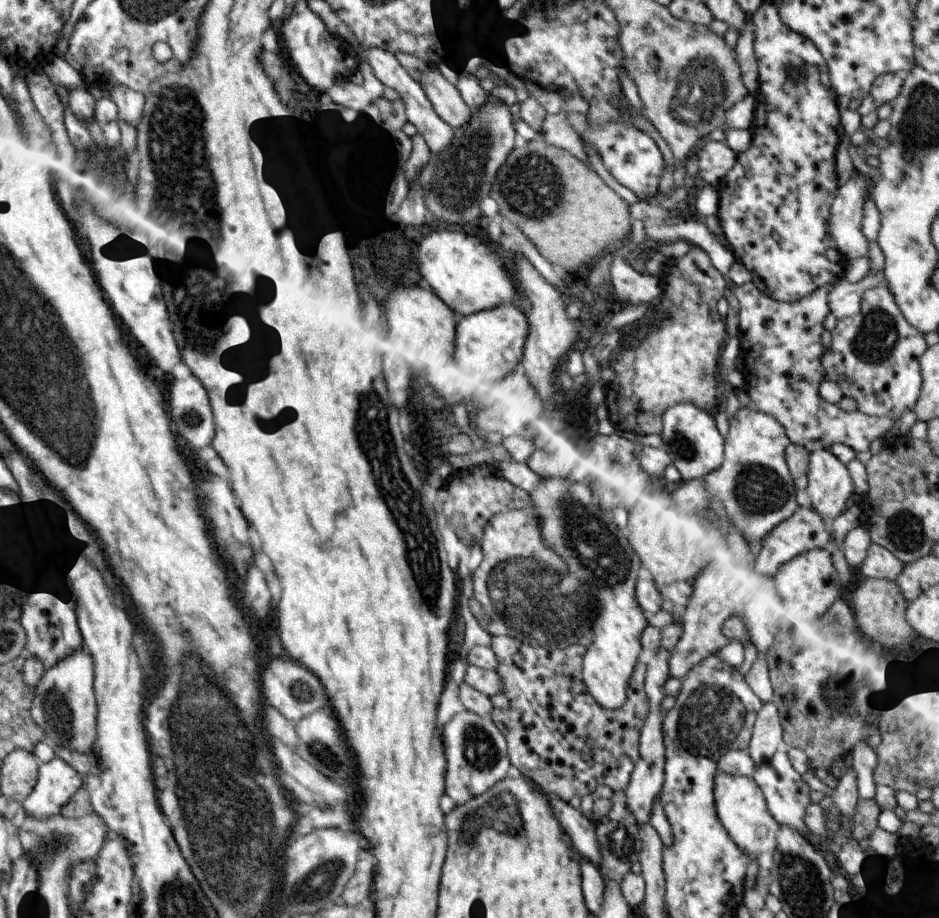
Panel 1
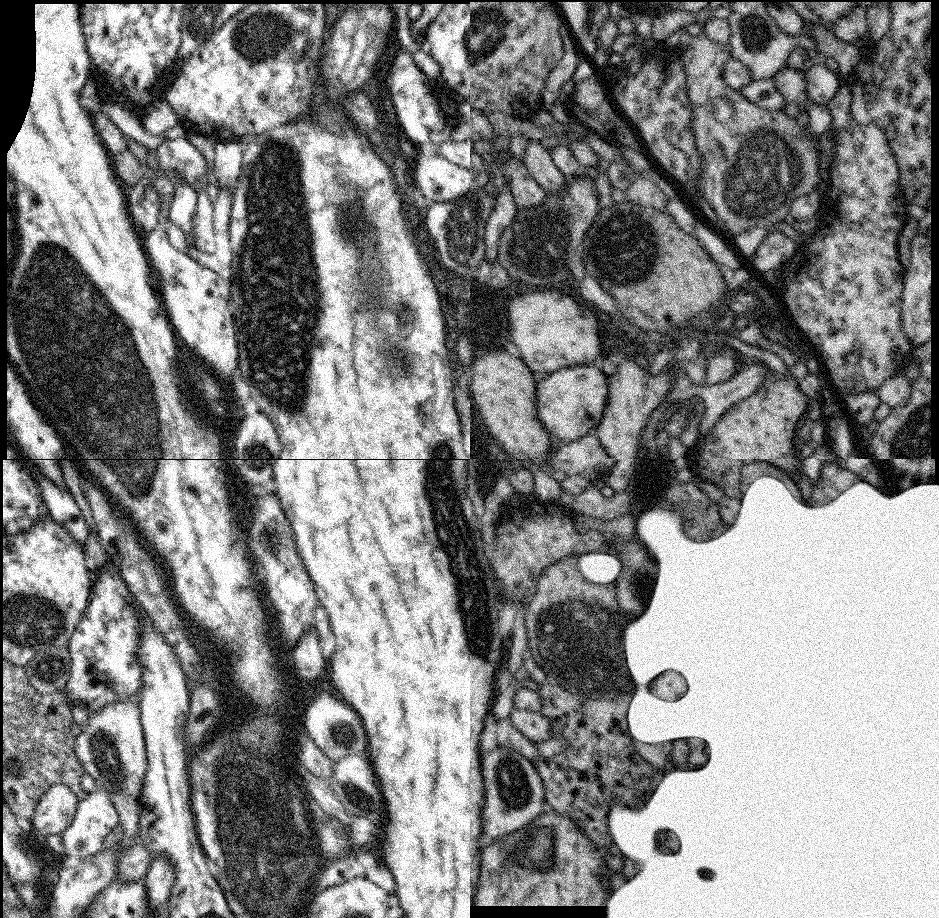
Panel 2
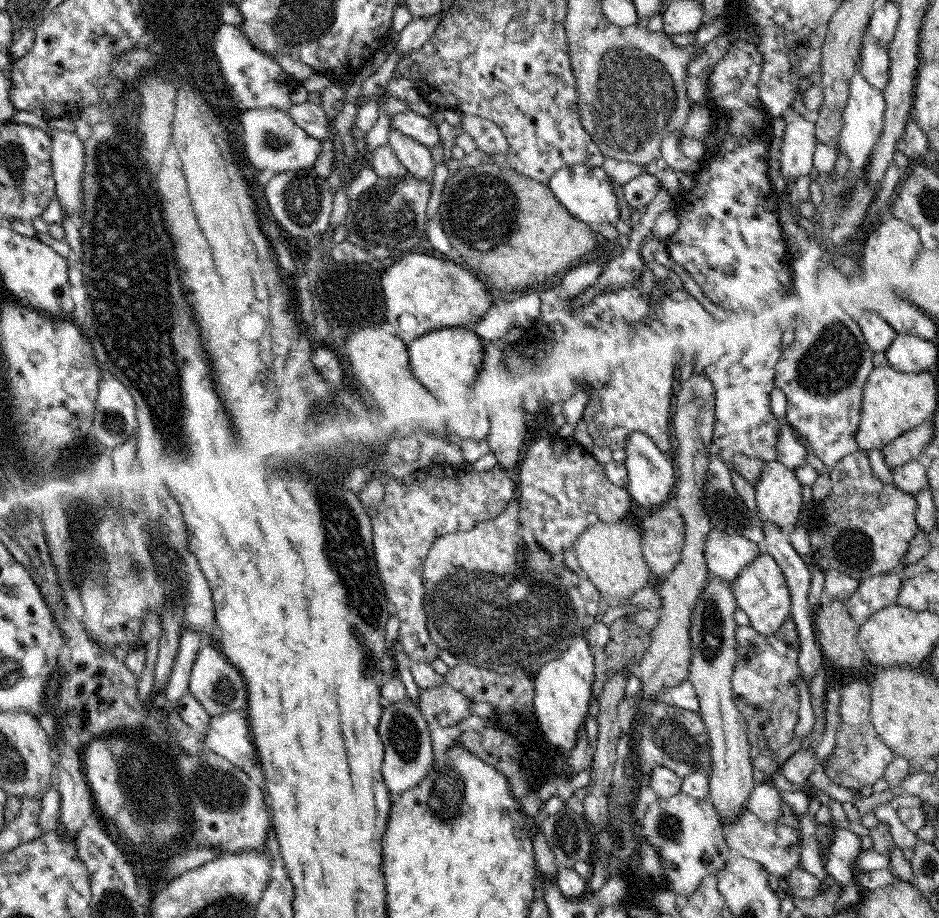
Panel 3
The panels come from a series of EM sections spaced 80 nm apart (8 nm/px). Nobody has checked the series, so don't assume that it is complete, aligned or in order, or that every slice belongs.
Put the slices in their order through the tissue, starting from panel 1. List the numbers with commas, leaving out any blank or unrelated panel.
1, 2, 3

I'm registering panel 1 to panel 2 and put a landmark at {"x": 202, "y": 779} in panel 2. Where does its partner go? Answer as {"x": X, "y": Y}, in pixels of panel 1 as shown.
{"x": 160, "y": 742}

